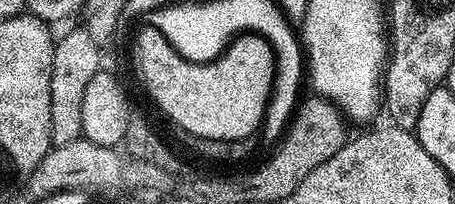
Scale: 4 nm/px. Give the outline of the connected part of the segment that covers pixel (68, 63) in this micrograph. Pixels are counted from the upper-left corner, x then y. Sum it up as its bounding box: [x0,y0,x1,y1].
[50,27,102,147]

